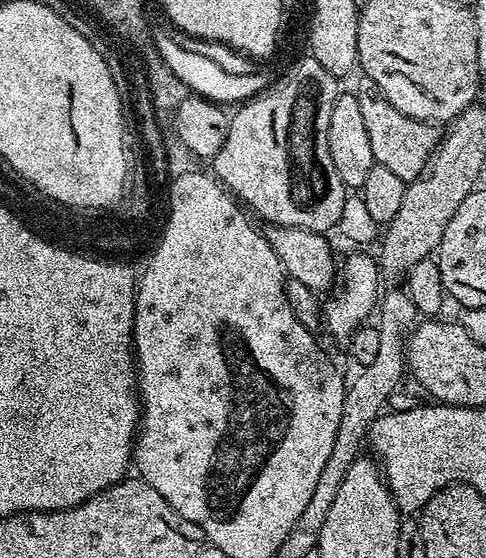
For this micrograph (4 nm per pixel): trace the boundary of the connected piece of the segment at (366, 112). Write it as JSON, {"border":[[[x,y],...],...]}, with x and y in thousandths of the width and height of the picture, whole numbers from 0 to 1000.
{"border":[[[741,140],[728,156],[728,170],[737,176],[737,192],[745,203],[753,240],[761,240],[761,269],[770,269],[770,283],[776,294],[794,297],[794,305],[819,312],[835,326],[858,323],[881,294],[881,283],[889,278],[899,256],[901,237],[887,220],[870,215],[854,215],[827,197],[802,190],[802,183],[778,161],[767,143]]]}

